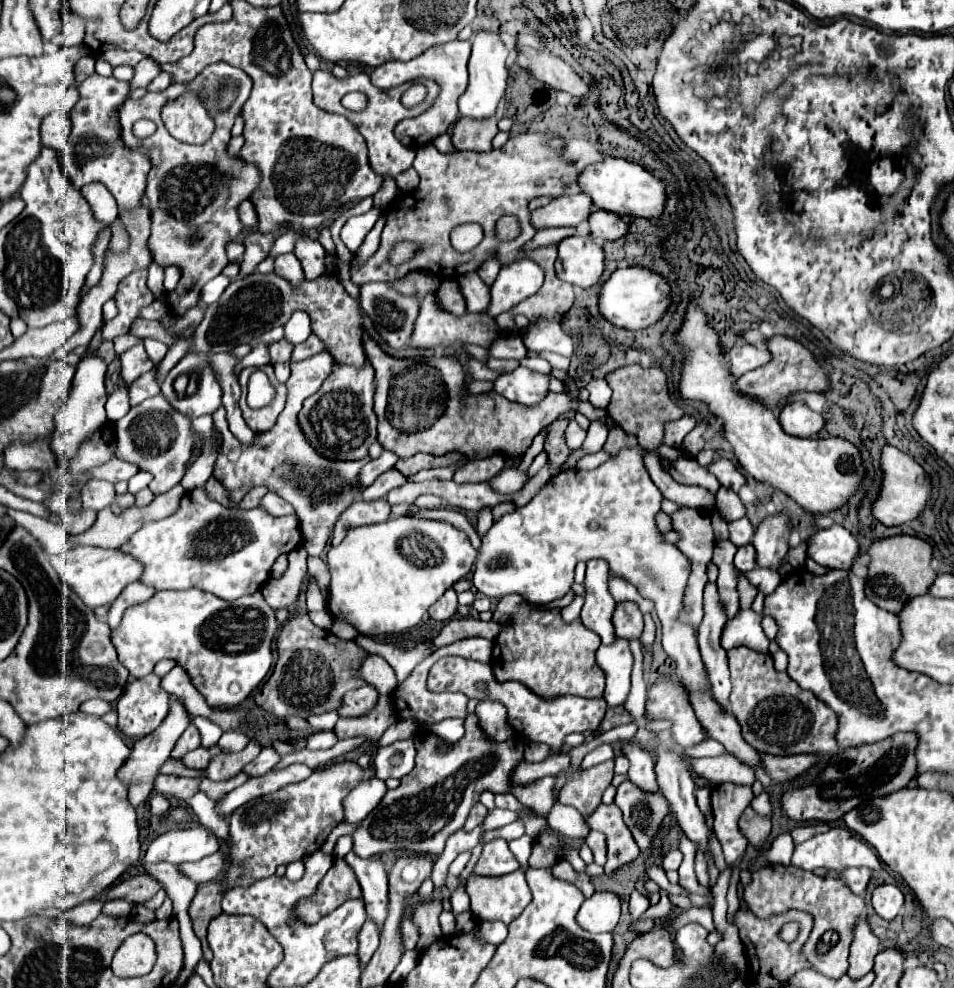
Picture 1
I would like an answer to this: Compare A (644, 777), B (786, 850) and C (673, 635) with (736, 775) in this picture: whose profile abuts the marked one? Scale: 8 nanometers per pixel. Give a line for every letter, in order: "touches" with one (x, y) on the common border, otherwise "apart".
A: apart
B: apart
C: touches (740, 761)

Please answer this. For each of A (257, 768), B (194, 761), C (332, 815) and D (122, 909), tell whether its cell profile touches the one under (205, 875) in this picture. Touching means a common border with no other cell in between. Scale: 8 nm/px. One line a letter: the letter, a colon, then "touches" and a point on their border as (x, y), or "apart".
A: apart
B: apart
C: touches (225, 867)
D: apart

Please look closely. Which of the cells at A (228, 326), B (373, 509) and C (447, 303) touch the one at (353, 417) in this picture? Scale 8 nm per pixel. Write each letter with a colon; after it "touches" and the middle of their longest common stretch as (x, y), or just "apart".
A: touches (351, 365)
B: apart
C: apart

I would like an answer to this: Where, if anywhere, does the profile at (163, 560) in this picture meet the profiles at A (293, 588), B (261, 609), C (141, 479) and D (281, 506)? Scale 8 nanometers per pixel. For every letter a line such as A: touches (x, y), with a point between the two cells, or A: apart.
A: touches (294, 549)
B: touches (208, 591)
C: apart
D: touches (274, 514)

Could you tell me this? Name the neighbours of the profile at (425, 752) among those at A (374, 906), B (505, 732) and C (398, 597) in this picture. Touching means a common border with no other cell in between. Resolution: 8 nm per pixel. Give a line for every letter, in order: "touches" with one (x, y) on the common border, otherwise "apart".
A: touches (363, 857)
B: touches (485, 735)
C: apart

